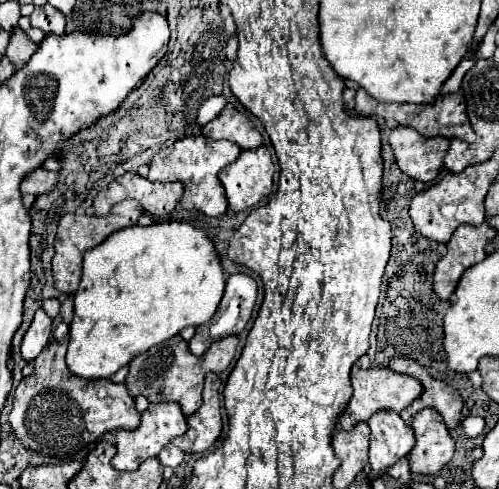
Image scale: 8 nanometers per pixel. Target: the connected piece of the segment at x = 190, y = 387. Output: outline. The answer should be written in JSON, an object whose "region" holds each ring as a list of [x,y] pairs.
{"region":[[[180,335],[148,349],[148,353],[142,353],[140,357],[134,357],[130,361],[130,373],[126,377],[126,387],[130,389],[132,397],[144,395],[150,403],[160,401],[174,401],[182,407],[186,415],[192,415],[202,405],[202,385],[208,371],[224,371],[232,363],[236,355],[238,339],[234,335],[218,339],[212,343],[212,347],[202,355],[196,357],[188,351],[188,343],[182,341]]]}

